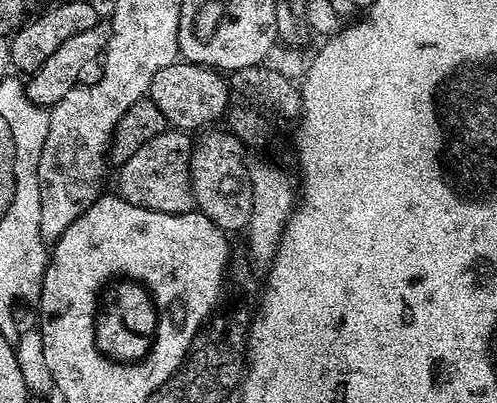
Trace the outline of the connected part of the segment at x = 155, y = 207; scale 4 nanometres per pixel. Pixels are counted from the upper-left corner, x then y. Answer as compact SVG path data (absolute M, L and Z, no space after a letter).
M167 131L148 139L117 170L117 192L128 203L152 211L188 213L195 208L190 186L190 151L192 141L185 132Z

